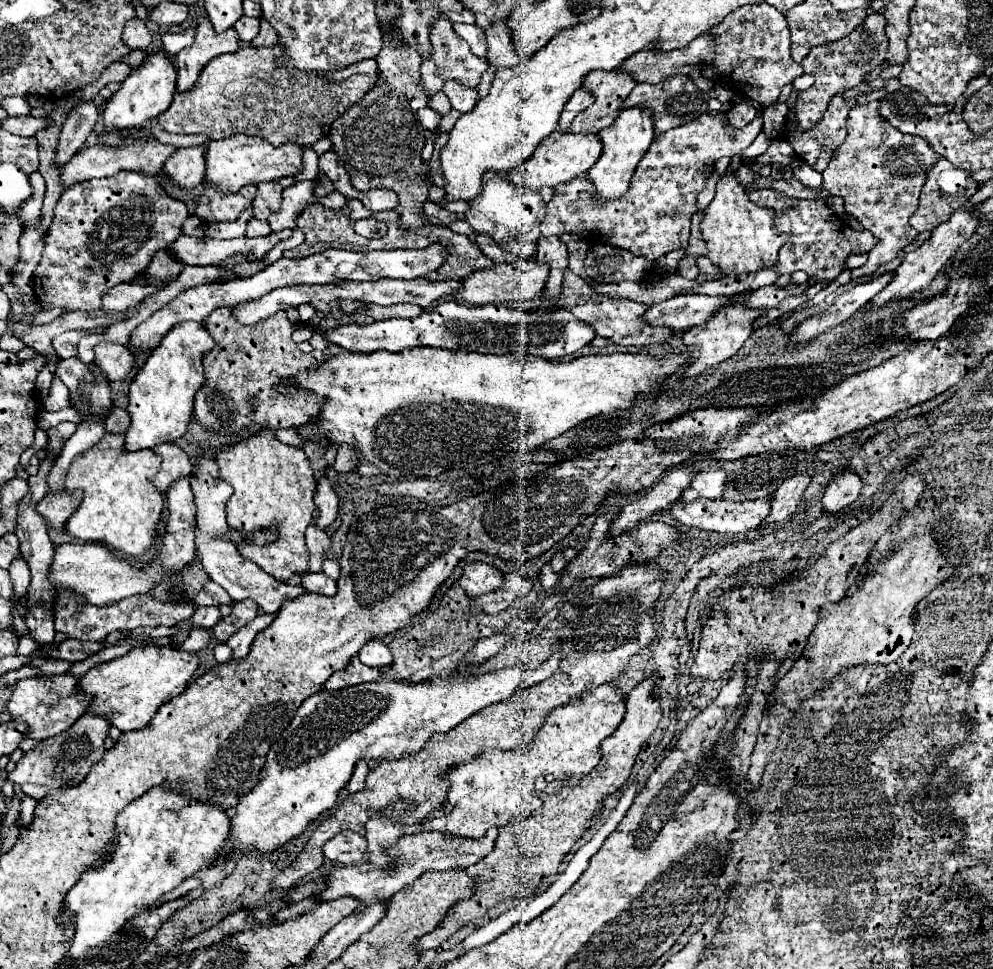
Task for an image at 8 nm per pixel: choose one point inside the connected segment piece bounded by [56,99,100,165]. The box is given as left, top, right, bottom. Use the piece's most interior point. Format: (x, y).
(81, 119)

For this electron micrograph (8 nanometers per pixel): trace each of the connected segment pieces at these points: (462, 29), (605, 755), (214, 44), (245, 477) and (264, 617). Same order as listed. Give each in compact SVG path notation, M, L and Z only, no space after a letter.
M454 23L454 31L470 45L472 53L476 57L482 57L486 59L486 51L488 51L488 45L486 45L486 37L484 37L484 31L478 27L478 25L464 25L464 23Z
M646 679L646 681L638 683L636 689L630 691L628 701L626 701L626 717L618 725L618 729L602 743L600 763L596 765L596 769L592 769L592 773L588 773L588 777L582 777L580 783L574 788L562 788L558 795L540 792L544 799L544 805L540 811L536 811L536 815L532 815L528 819L520 819L520 835L514 833L512 829L506 829L506 827L500 829L494 851L488 857L484 857L482 861L478 861L476 865L472 865L470 875L476 877L472 897L458 901L434 931L422 935L416 941L414 951L422 953L426 949L438 947L452 933L462 929L468 921L482 917L492 905L496 905L508 897L532 895L544 877L558 873L558 865L562 863L564 855L586 833L594 813L600 811L600 801L606 795L620 789L628 781L640 747L644 745L644 741L654 733L656 725L660 723L662 711L660 711L658 701L650 697L652 685L654 685L654 679Z
M200 17L196 23L196 39L190 47L182 49L176 55L176 69L178 69L178 91L188 91L194 87L198 73L206 67L206 63L218 55L232 53L240 47L240 39L234 27L226 29L224 33L216 33L208 21L208 17Z
M262 431L260 435L236 443L230 449L218 451L216 461L220 467L220 479L234 489L226 505L230 529L242 535L256 531L276 531L276 539L266 545L256 545L248 539L238 541L238 553L284 583L292 575L310 573L310 551L306 547L304 533L306 527L312 525L312 513L316 509L312 501L316 481L304 451L280 443L274 437L274 431Z
M260 613L254 621L246 623L242 629L238 629L238 631L226 641L226 645L234 651L232 659L244 659L244 657L248 655L248 651L250 651L250 645L252 645L252 641L254 641L256 633L260 633L262 629L266 629L266 627L272 623L272 619L274 619L274 615L270 615L270 613Z

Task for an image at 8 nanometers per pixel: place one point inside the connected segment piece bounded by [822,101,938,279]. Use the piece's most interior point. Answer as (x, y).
(879, 172)

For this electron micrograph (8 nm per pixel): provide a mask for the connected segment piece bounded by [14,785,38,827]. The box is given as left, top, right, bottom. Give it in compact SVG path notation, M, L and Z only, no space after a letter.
M14 785L15 793L21 799L20 816L22 818L21 827L27 827L33 817L37 801L23 793L20 785Z

